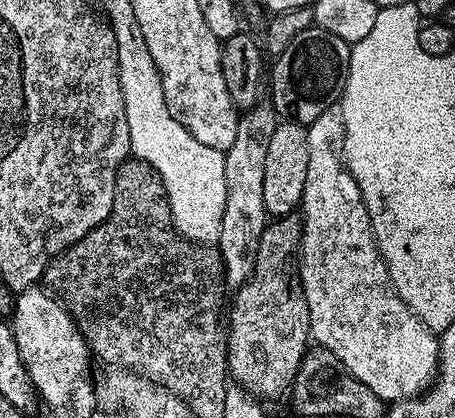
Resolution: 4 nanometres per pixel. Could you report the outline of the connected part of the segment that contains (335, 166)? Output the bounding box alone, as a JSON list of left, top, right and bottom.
[300,103,439,400]

